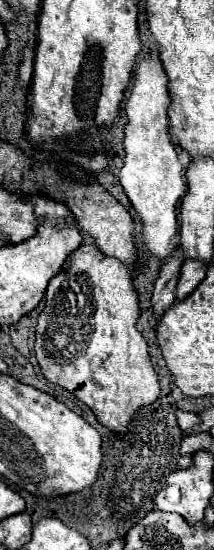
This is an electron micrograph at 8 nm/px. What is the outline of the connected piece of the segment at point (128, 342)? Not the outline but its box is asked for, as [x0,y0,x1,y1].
[35,217,159,433]

